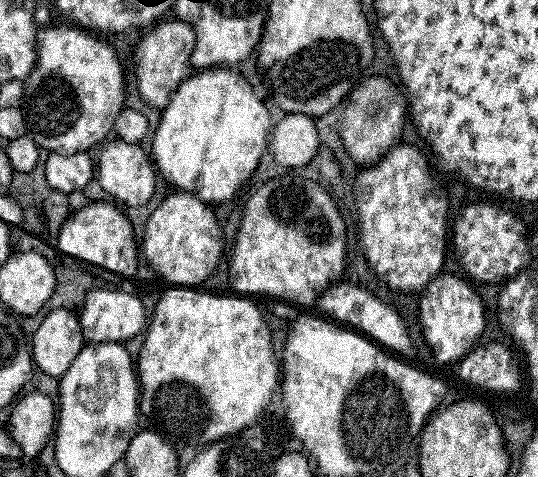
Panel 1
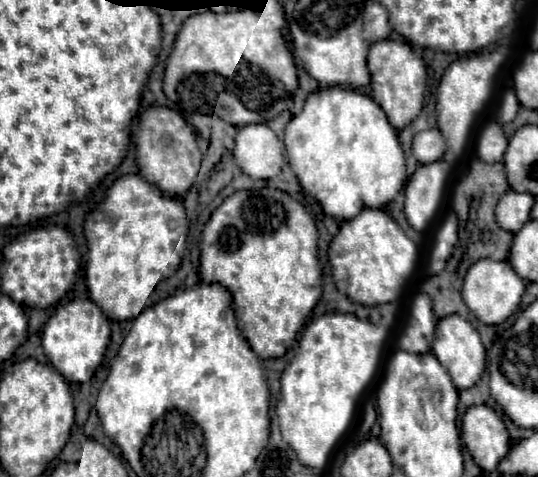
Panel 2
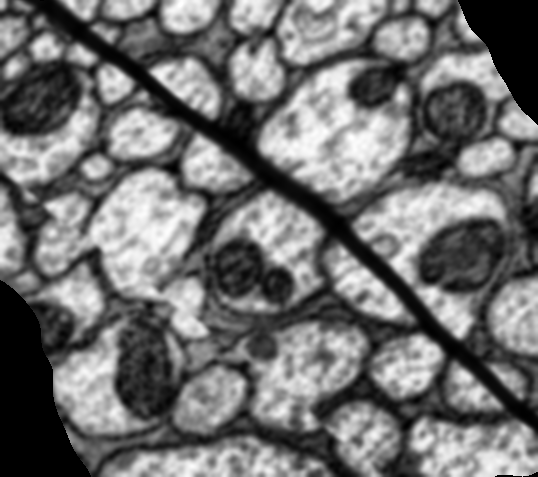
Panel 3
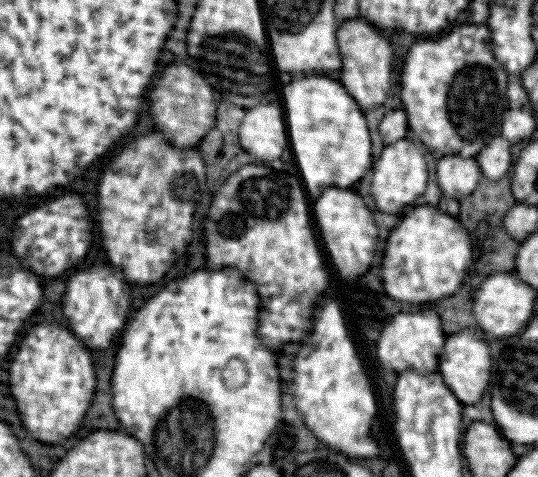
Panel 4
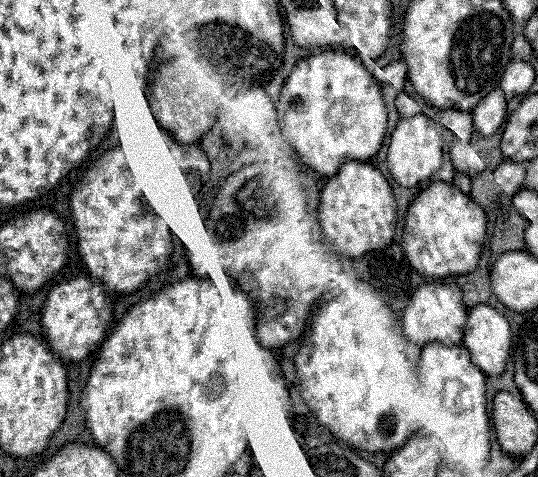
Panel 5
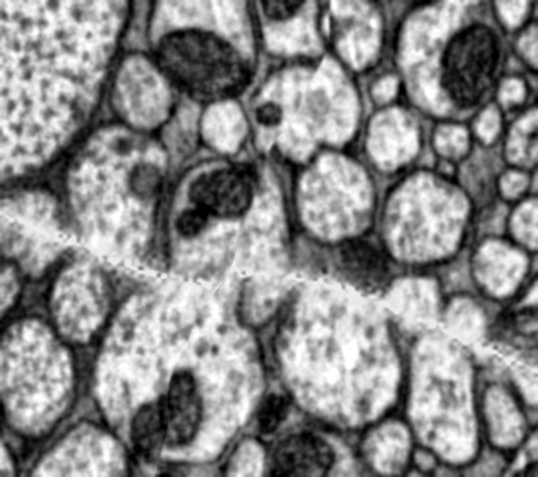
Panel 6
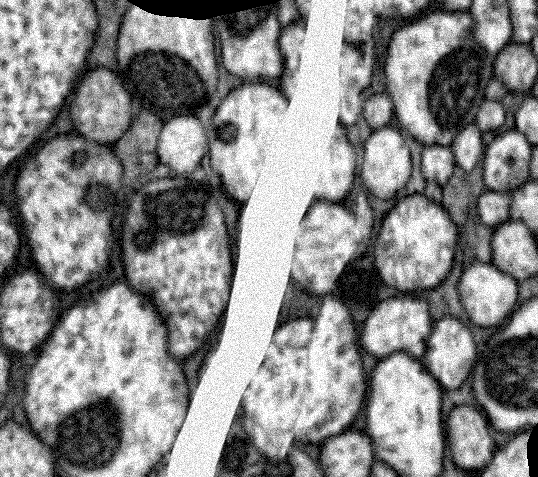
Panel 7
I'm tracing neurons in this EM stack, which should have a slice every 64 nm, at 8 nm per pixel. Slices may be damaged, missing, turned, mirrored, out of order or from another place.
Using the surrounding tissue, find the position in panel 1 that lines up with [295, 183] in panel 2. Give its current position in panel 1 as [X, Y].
[260, 168]

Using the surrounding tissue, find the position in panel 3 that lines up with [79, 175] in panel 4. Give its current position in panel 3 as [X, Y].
[312, 457]

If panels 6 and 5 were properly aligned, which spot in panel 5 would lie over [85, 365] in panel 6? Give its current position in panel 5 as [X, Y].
[77, 380]

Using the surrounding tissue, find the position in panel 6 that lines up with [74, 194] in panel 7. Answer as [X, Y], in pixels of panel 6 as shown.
[122, 179]

